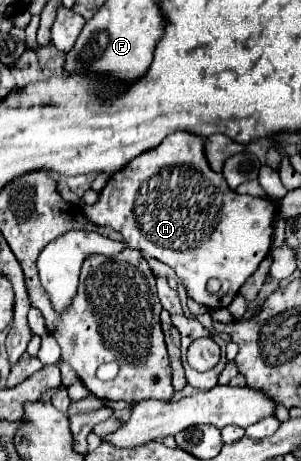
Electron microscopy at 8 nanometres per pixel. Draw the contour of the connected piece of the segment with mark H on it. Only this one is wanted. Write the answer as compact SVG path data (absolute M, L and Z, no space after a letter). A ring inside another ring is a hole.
M173 132L157 148L133 158L127 166L109 178L95 204L83 206L83 212L93 224L109 226L121 232L123 242L129 248L171 266L179 280L185 284L187 296L211 310L227 308L243 282L267 256L273 236L271 224L275 220L275 204L265 198L255 198L231 190L225 182L225 176L215 172L209 162L205 162L205 136L189 132ZM209 278L217 278L221 282L221 290L217 294L207 292L205 284Z

